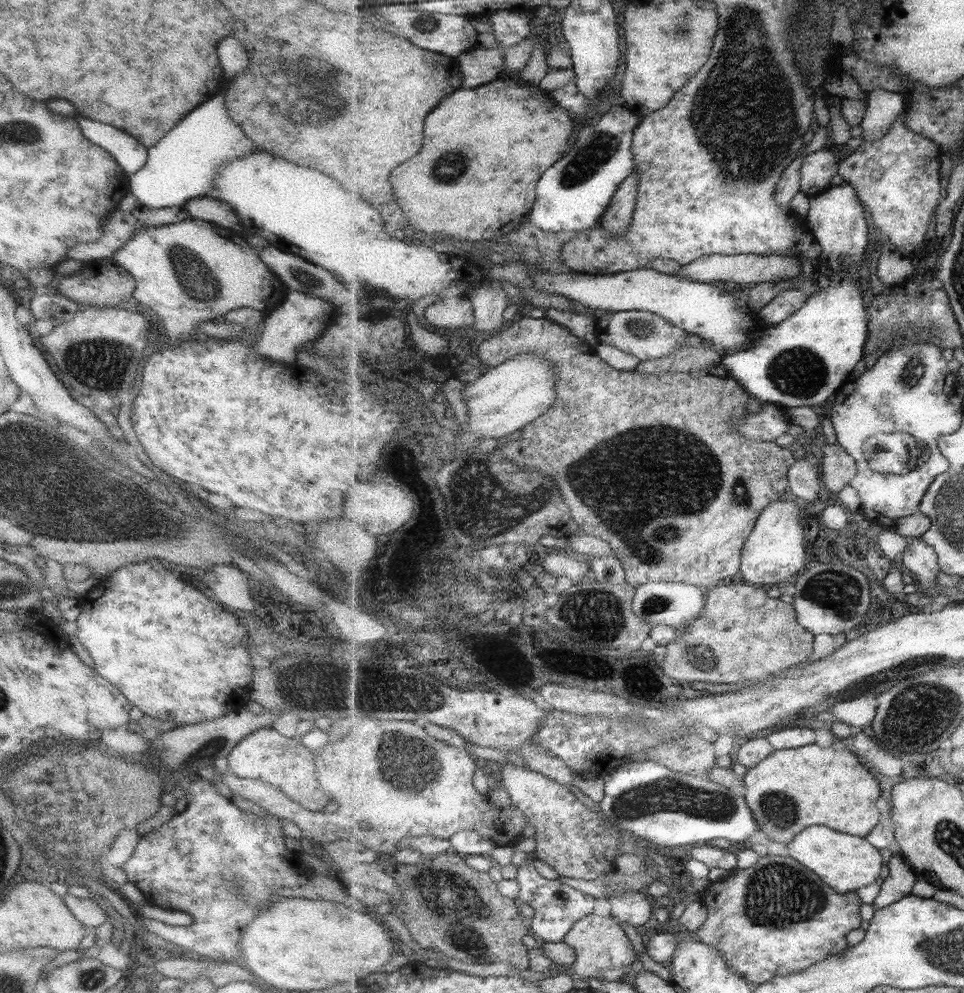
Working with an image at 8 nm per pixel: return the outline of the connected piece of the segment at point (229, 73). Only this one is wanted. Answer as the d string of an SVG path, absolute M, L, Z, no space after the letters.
M235 37L223 38L217 44L217 58L222 68L223 83L235 78L250 65L246 46Z

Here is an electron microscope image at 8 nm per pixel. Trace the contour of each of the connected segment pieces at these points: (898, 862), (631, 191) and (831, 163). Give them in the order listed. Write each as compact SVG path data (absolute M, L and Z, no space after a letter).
M897 848L893 849L891 858L891 876L883 884L881 894L875 898L873 906L881 909L891 906L896 900L901 900L904 896L912 894L914 884L918 881L918 876L914 870L914 864Z
M635 172L620 184L611 207L604 214L600 226L607 229L610 235L626 233L627 227L632 223L635 204L639 200L640 173Z
M827 150L807 157L801 169L802 192L809 197L815 197L829 190L833 186L833 178L839 175L839 164L839 158Z

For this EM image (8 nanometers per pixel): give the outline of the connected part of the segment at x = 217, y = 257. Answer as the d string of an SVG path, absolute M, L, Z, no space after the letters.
M187 214L187 216L180 220L179 222L173 224L164 224L161 226L144 226L141 230L138 230L130 239L121 247L119 250L113 253L112 259L120 264L134 279L134 291L132 292L133 300L139 302L139 304L143 304L143 306L148 306L157 314L157 316L161 320L161 324L165 328L165 332L167 332L168 338L171 338L173 342L175 340L189 340L195 339L194 328L197 323L203 321L211 321L215 317L223 316L228 310L235 310L236 308L251 308L253 310L267 312L271 309L274 309L288 293L289 289L284 288L281 280L274 276L273 272L269 270L259 260L259 256L257 256L257 252L245 242L245 240L241 240L241 246L239 244L235 244L235 242L231 242L231 240L227 240L227 238L223 238L223 236L219 236L217 232L223 232L223 230L215 230L215 226L213 224L209 224L209 222L205 222L204 220L199 220L193 218Z

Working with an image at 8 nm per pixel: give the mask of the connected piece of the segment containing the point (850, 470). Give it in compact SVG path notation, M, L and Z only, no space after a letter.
M839 444L823 447L822 481L831 492L841 492L857 476L856 460Z

